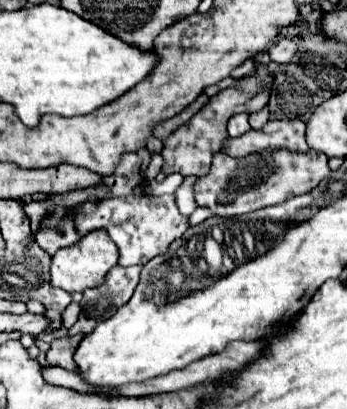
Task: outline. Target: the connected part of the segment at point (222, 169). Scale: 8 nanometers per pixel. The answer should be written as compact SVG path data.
M285 149L279 151L279 157L273 157L273 167L271 167L273 171L267 177L261 177L255 187L231 185L229 179L231 179L231 175L237 175L239 169L243 169L241 159L233 159L229 155L217 153L213 157L211 171L205 177L199 177L195 183L197 205L211 209L215 215L243 215L243 213L263 209L267 205L287 201L295 195L309 193L315 185L319 185L319 181L323 177L327 177L327 173L331 173L328 157L319 151L313 151L313 149L309 149L307 153L291 153L291 151L285 153Z

